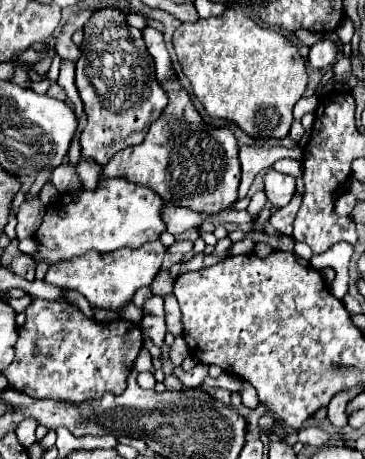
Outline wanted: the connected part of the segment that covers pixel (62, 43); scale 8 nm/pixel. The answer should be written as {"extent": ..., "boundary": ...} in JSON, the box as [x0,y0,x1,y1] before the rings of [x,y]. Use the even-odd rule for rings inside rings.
{"extent":[55,30,79,62],"boundary":[[[63,30],[63,32],[57,36],[55,52],[59,54],[59,58],[61,58],[61,60],[71,60],[71,62],[75,62],[75,58],[79,56],[79,48],[73,44],[71,34],[69,34],[67,30]]]}

